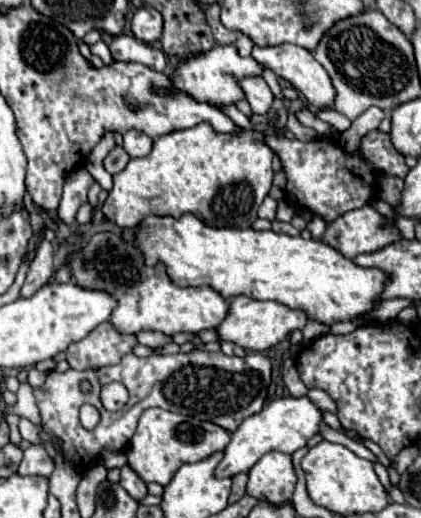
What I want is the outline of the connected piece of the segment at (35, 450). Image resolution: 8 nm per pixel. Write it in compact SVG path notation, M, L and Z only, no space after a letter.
M32 445L24 451L24 459L18 467L18 475L48 477L54 471L54 463L42 445Z

